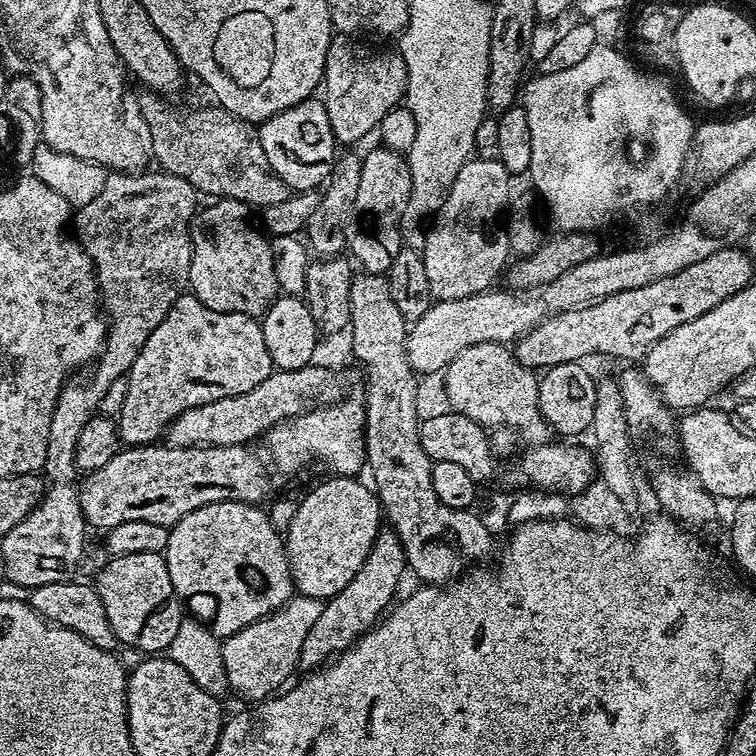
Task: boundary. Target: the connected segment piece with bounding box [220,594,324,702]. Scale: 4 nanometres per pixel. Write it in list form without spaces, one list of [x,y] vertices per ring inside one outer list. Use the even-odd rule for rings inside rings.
[[[296,594],[283,608],[271,612],[269,616],[263,616],[261,620],[250,622],[250,626],[234,634],[223,637],[220,649],[222,666],[226,666],[228,688],[236,691],[242,699],[252,700],[251,702],[263,702],[273,694],[279,693],[282,686],[289,683],[288,675],[294,670],[297,671],[302,642],[306,642],[310,626],[318,622],[318,614],[322,614],[323,609],[321,601]]]

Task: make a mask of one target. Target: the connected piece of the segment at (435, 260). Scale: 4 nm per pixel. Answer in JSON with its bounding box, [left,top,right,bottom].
[422,158,510,300]

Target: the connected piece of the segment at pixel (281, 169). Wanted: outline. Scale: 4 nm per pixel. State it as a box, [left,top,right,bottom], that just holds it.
[258,98,337,192]

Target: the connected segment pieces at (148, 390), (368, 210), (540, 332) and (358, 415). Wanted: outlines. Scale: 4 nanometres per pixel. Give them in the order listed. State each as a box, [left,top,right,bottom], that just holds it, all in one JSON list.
[[118,294,273,446],[346,146,410,274],[515,246,753,370],[266,399,366,476]]

